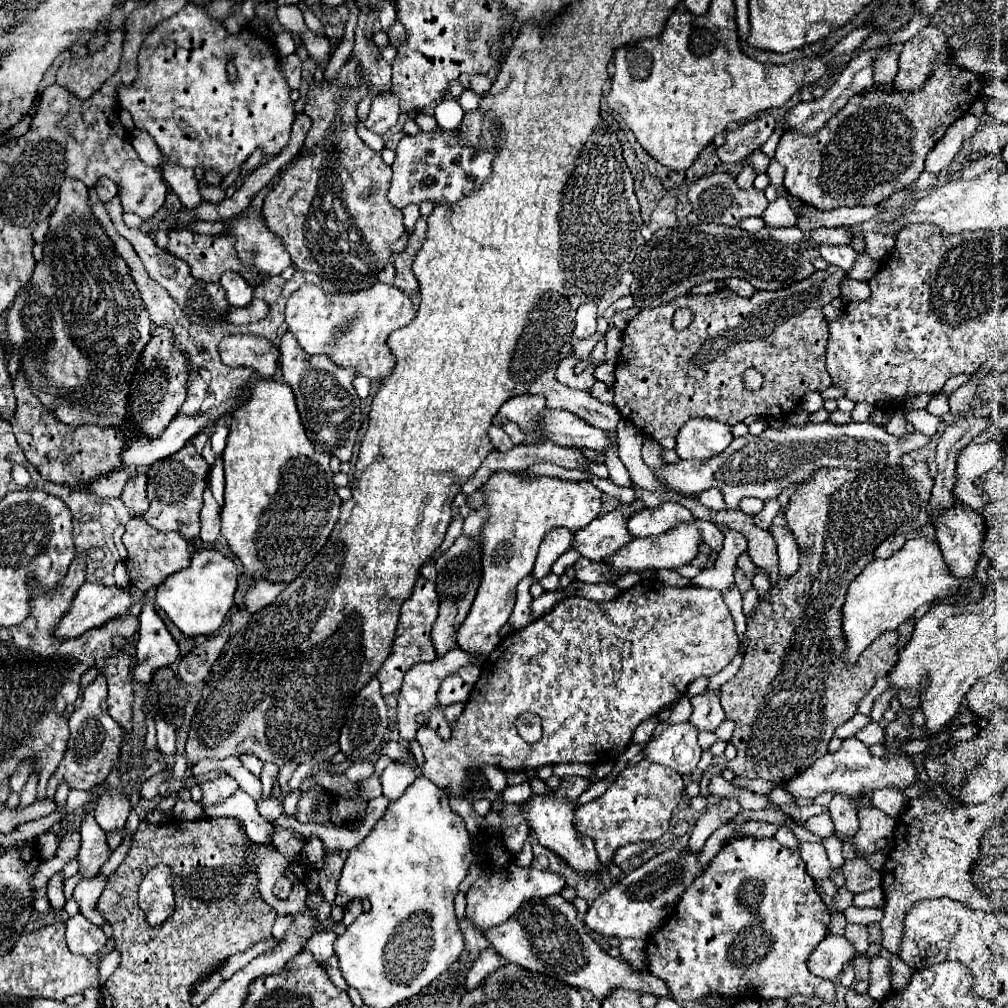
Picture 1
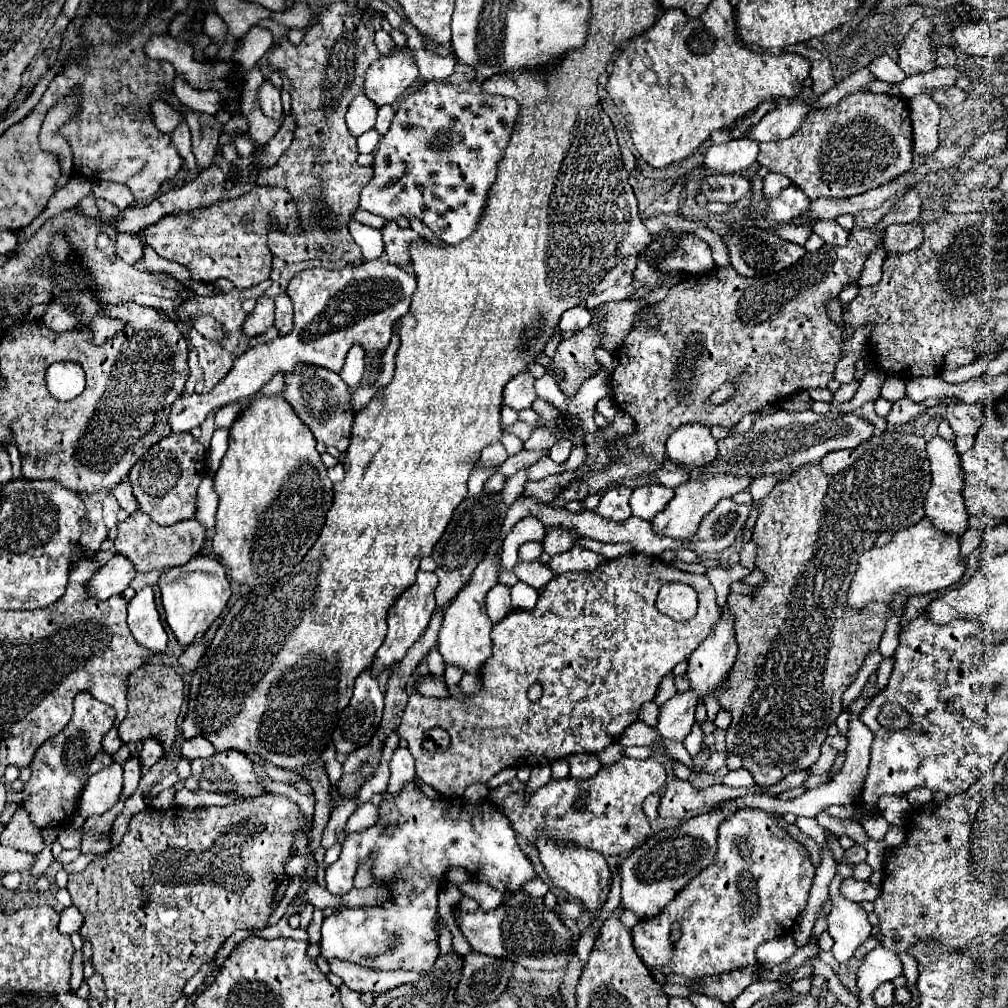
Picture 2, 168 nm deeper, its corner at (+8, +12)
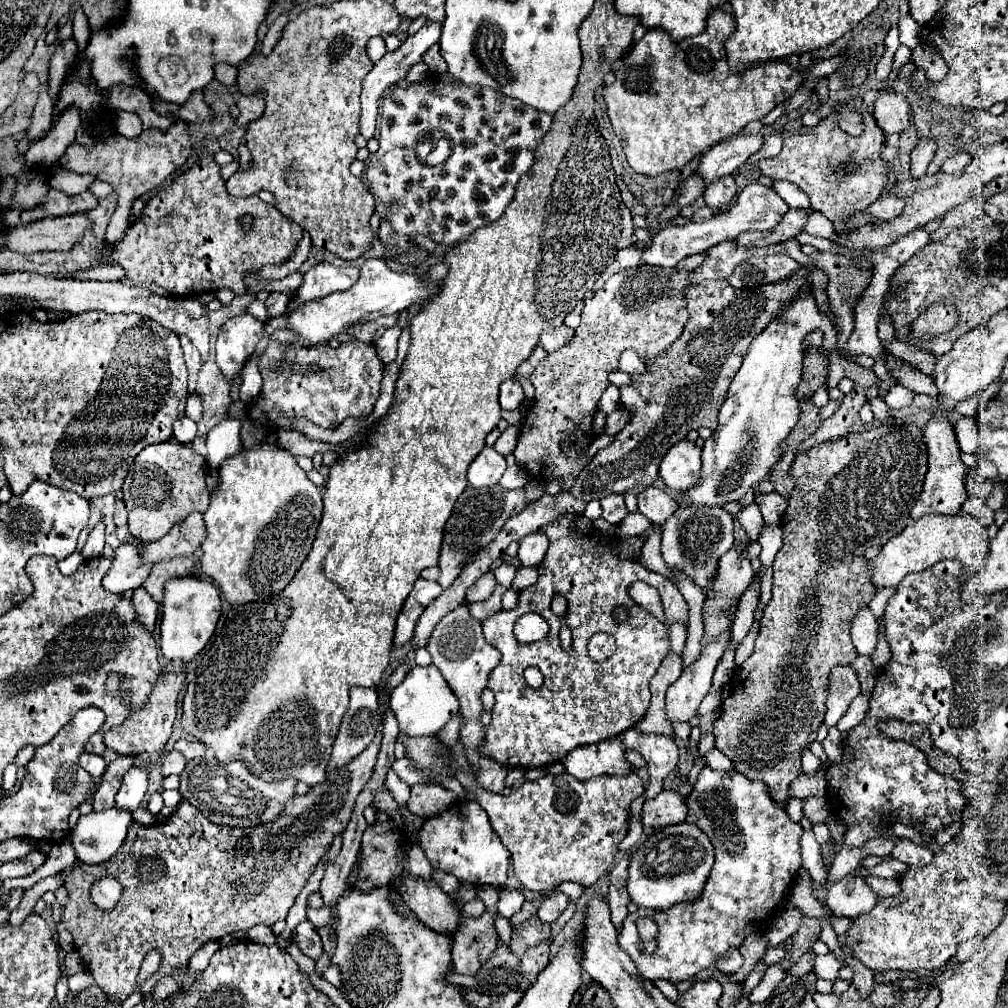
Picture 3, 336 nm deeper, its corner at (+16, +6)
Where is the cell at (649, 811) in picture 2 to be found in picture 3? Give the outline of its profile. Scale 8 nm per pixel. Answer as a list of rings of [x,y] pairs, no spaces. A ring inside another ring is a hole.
[[[630,728],[622,734],[622,742],[626,750],[638,752],[646,760],[652,780],[644,792],[644,798],[654,798],[662,790],[662,780],[678,766],[678,748],[672,736],[642,734],[638,728]]]

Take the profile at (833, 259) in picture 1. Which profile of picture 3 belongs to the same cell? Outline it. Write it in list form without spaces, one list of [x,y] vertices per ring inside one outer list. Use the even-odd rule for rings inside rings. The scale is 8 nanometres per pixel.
[[[820,212],[810,214],[810,218],[804,226],[804,232],[812,234],[812,236],[820,236],[820,238],[834,238],[836,236],[834,224],[828,222],[828,218],[824,218],[824,214],[820,214]]]

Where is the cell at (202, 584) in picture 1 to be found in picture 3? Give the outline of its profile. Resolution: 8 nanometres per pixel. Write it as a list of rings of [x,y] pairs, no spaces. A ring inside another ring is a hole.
[[[184,576],[184,578],[170,578],[164,584],[164,600],[162,600],[162,622],[160,622],[160,650],[168,660],[180,658],[190,662],[210,640],[214,634],[216,622],[220,618],[220,590],[214,582]]]

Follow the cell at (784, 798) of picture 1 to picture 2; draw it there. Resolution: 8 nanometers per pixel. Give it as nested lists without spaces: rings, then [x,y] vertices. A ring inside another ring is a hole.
[[[746,768],[730,770],[722,782],[724,782],[726,786],[736,786],[736,788],[740,788],[740,786],[754,786],[752,774],[750,774]]]

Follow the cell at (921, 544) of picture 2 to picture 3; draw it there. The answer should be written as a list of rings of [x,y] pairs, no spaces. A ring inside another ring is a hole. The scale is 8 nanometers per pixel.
[[[968,514],[922,516],[918,520],[912,520],[898,536],[890,538],[890,542],[884,544],[882,552],[868,562],[870,582],[876,588],[896,588],[906,574],[922,572],[922,570],[934,566],[936,562],[948,560],[948,558],[962,562],[966,580],[970,580],[972,574],[976,574],[984,568],[988,550],[990,550],[990,542],[988,542],[986,528],[980,526]]]

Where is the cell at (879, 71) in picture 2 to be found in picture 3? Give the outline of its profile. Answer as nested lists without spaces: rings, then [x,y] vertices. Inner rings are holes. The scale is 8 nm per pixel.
[[[892,88],[878,90],[878,98],[874,102],[874,118],[886,134],[904,132],[910,124],[910,104],[906,96]]]

